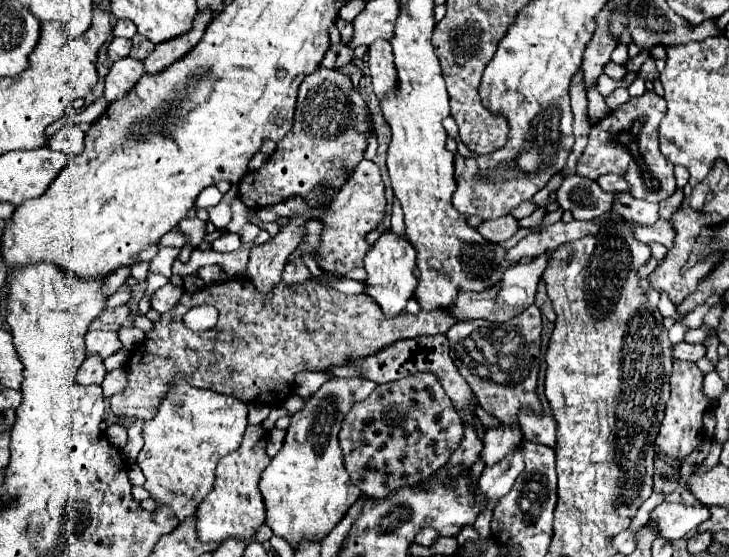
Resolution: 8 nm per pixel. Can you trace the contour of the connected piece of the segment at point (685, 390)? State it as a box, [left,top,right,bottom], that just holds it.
[655,360,705,460]

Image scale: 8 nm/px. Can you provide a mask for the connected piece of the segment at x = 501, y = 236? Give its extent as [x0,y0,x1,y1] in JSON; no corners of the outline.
[479,214,519,242]

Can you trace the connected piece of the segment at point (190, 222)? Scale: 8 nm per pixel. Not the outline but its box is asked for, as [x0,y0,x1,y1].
[177,218,205,246]

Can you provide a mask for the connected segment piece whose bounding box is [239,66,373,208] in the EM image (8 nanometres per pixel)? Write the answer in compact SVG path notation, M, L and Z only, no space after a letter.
M319 66L309 74L297 96L293 128L281 142L277 142L271 158L259 168L247 172L239 182L239 200L249 208L263 208L285 202L293 196L309 196L319 190L325 206L349 180L357 164L363 160L367 138L373 134L373 120L369 116L367 102L353 86L349 74L337 68Z

